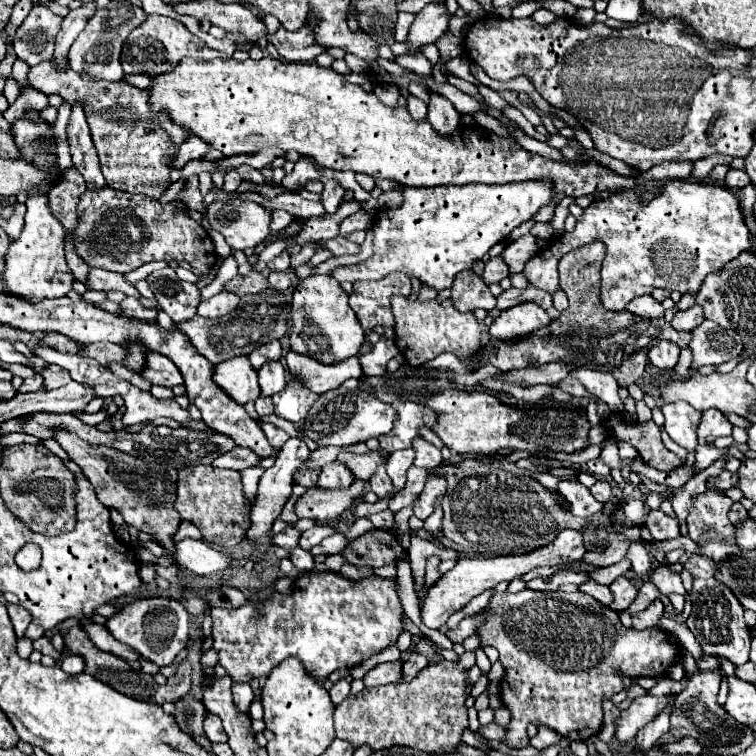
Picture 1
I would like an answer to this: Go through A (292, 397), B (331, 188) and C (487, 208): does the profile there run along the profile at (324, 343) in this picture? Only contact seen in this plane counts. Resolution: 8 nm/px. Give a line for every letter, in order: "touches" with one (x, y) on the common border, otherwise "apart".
A: apart
B: apart
C: touches (333, 278)

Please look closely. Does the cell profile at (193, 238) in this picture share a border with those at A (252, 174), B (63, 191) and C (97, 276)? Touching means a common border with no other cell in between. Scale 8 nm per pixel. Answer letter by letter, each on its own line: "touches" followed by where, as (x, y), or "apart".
A: apart
B: touches (76, 210)
C: touches (107, 270)

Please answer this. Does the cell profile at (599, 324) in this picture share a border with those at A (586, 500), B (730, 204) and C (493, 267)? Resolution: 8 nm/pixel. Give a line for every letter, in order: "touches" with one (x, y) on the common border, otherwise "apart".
A: apart
B: touches (599, 273)
C: apart

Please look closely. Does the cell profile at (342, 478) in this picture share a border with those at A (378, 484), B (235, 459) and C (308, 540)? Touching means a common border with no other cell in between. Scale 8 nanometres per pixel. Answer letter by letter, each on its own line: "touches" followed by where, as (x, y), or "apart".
A: apart
B: apart
C: apart

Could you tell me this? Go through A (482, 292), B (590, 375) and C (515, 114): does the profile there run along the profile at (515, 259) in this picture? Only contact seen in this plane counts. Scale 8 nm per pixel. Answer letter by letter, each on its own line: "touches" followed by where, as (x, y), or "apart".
A: apart
B: apart
C: apart

